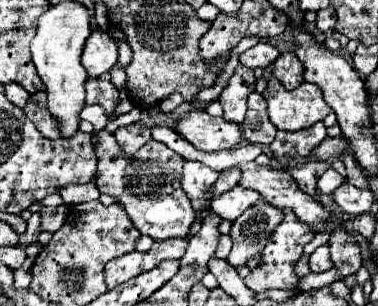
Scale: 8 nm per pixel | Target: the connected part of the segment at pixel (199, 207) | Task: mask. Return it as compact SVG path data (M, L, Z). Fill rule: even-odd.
M185 161L181 185L183 185L183 191L187 193L187 197L193 203L197 219L201 217L203 209L207 207L207 201L211 197L211 187L215 185L215 179L219 179L217 171L205 167L203 163L197 163L197 161Z

